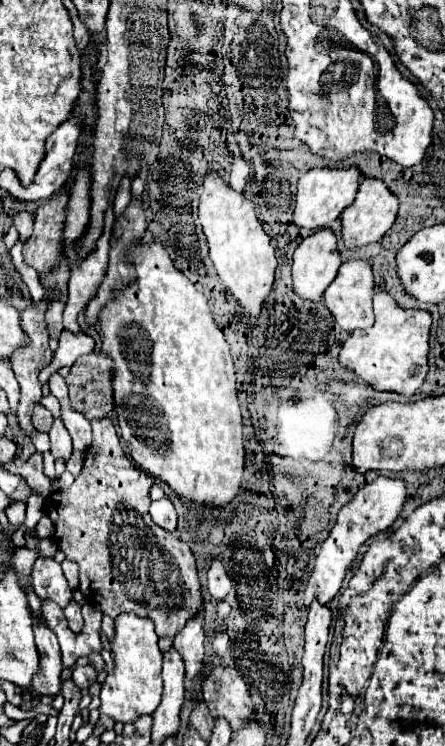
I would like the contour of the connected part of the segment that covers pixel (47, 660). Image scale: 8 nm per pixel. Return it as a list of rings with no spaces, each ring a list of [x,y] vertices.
[[[46,621],[34,623],[36,647],[40,655],[40,671],[32,679],[32,691],[36,695],[56,697],[60,693],[60,673],[62,673],[62,657],[56,635],[46,627]]]

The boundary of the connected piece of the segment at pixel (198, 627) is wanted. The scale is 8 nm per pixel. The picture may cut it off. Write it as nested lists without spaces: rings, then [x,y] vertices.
[[[194,615],[186,621],[186,625],[174,635],[174,647],[178,647],[184,663],[186,663],[186,681],[192,683],[194,677],[202,669],[204,659],[204,629],[202,617]]]

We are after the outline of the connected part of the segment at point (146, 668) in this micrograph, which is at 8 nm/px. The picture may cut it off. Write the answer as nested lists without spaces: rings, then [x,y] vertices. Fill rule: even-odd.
[[[120,613],[114,619],[114,637],[110,639],[110,645],[114,671],[110,671],[102,683],[100,713],[122,723],[130,723],[142,715],[154,713],[154,707],[158,707],[162,695],[162,651],[158,649],[154,623],[134,613]]]

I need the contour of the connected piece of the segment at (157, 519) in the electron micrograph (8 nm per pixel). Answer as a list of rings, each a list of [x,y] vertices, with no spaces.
[[[162,497],[158,501],[152,501],[150,515],[152,515],[152,521],[156,525],[160,525],[162,529],[166,529],[166,531],[174,531],[176,529],[176,509],[174,509],[170,499]]]

